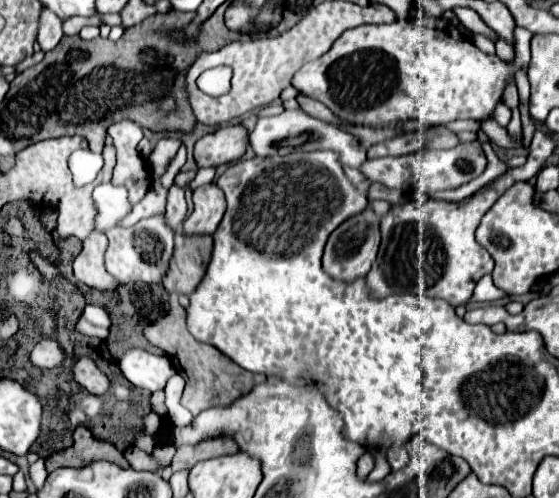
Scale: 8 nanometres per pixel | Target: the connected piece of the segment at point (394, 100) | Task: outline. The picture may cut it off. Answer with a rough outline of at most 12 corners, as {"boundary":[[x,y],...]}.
{"boundary":[[444,17],[344,31],[292,85],[350,125],[486,121],[514,59]]}

